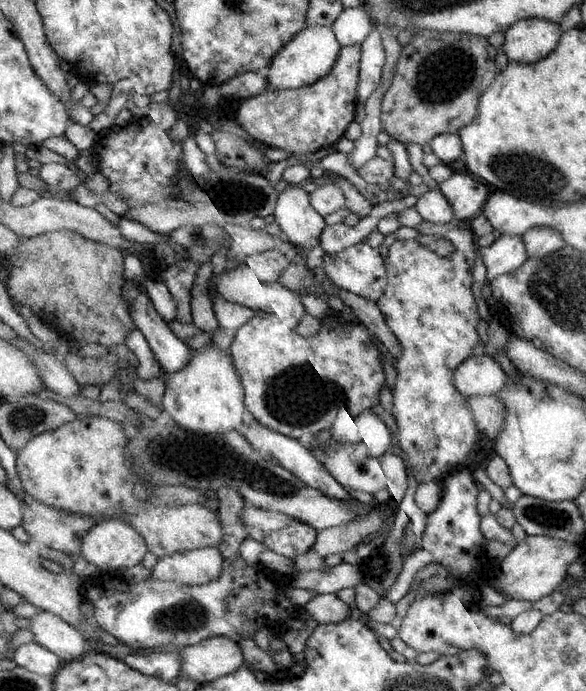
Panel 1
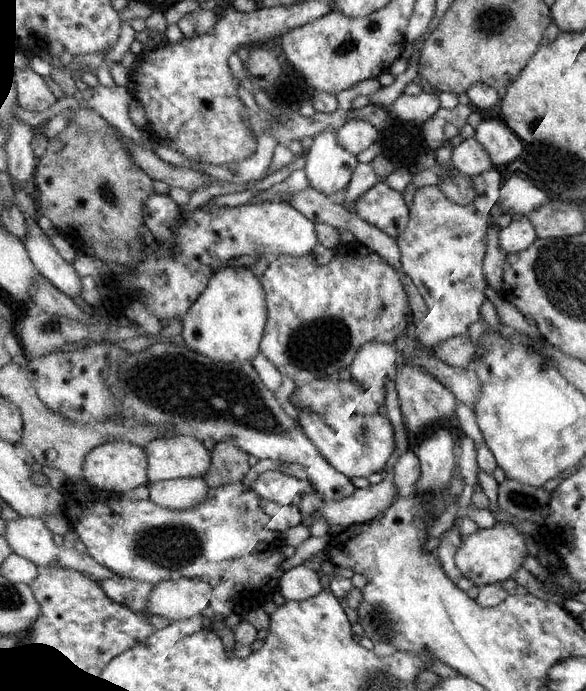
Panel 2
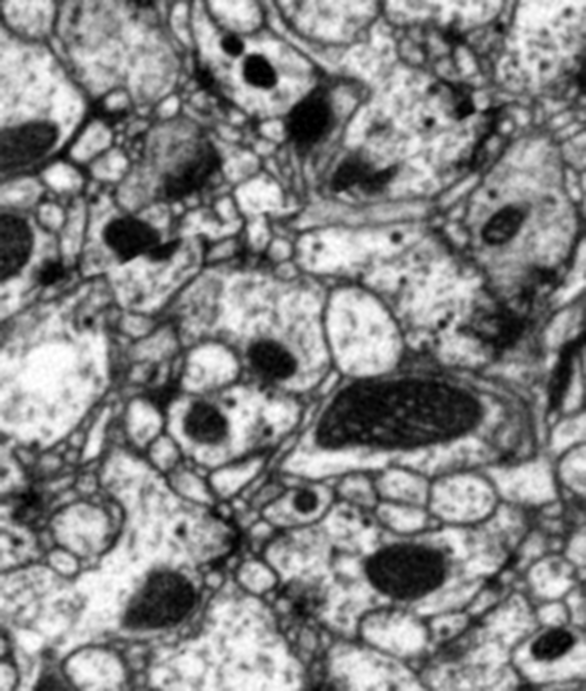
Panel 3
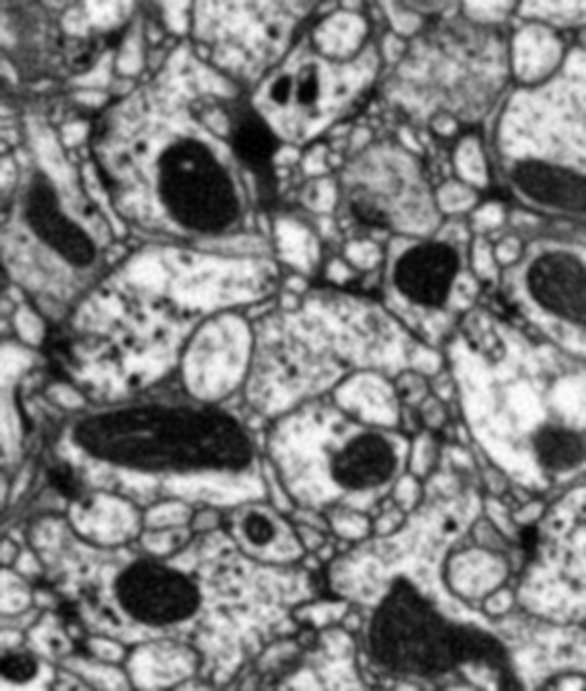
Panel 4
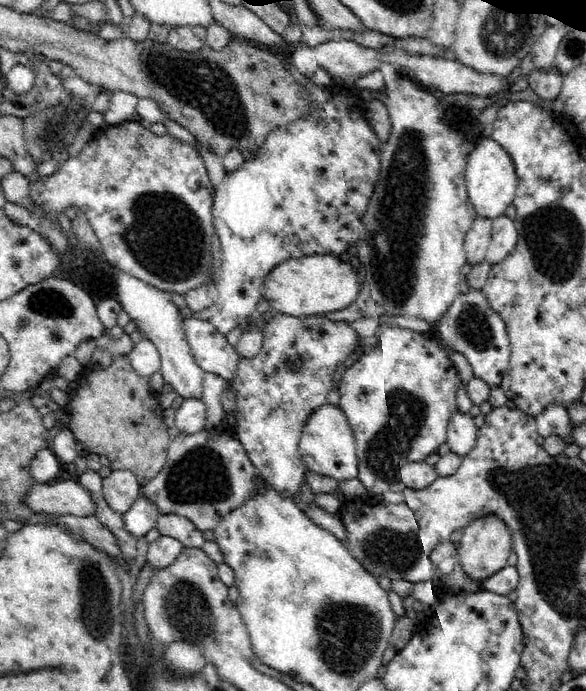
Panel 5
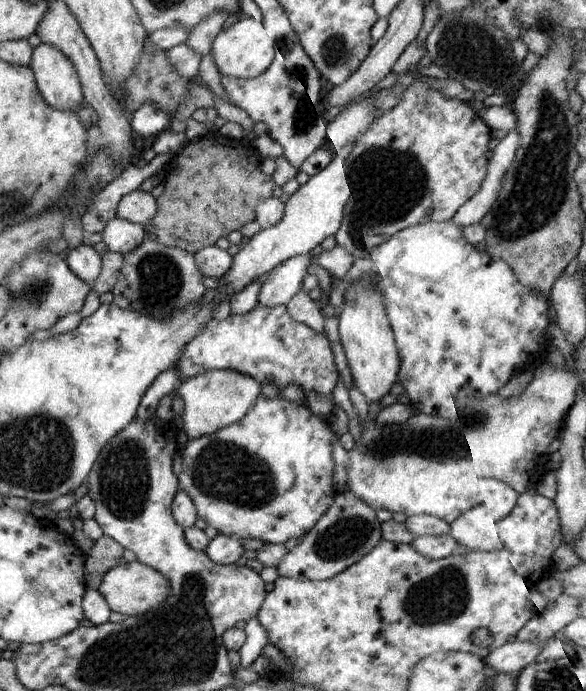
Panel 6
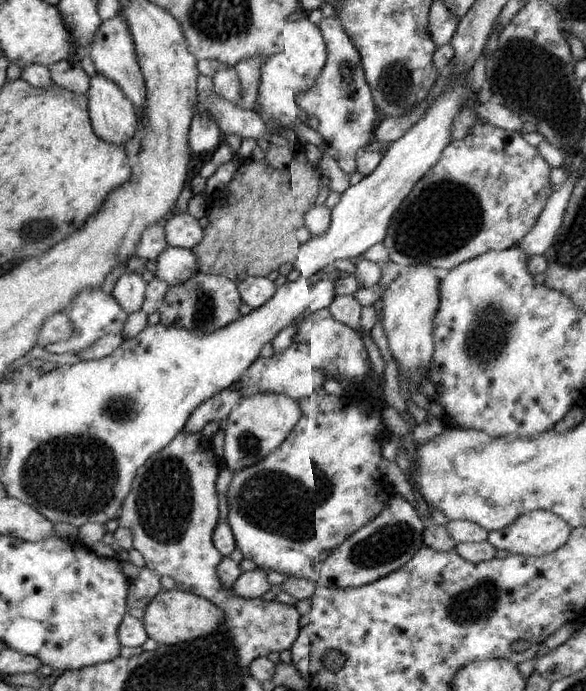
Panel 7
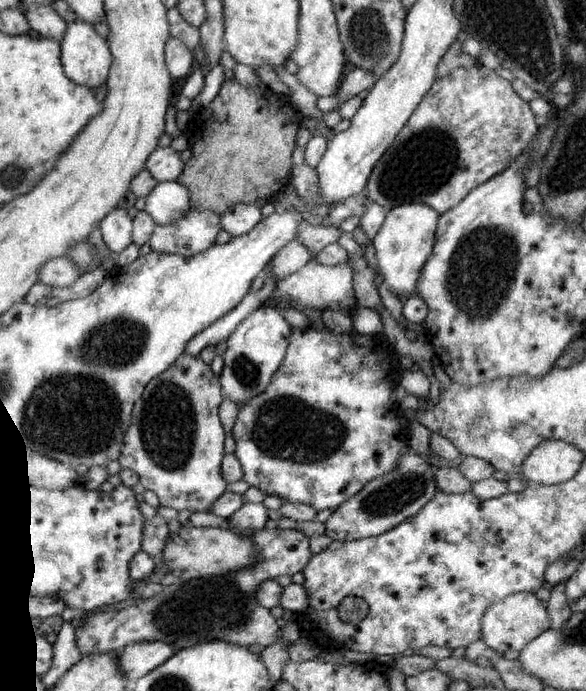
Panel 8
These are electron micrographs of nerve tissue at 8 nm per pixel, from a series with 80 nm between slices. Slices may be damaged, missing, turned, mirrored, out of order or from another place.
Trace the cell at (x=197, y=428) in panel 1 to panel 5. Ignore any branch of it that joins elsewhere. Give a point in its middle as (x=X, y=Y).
(x=311, y=286)

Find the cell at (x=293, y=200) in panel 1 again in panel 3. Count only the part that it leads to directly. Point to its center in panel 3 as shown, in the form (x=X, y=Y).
(x=259, y=201)

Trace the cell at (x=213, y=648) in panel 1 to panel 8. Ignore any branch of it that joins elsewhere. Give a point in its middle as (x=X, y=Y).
(x=508, y=625)

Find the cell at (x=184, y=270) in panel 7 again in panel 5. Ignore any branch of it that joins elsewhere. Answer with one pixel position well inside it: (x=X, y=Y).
(x=142, y=518)

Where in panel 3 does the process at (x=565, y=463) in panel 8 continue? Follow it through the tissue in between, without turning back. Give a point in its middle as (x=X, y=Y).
(x=462, y=498)

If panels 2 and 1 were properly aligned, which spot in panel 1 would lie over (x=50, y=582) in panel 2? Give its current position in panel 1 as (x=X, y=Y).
(x=68, y=665)

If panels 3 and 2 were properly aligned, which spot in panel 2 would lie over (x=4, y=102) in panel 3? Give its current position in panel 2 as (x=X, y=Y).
(x=579, y=127)

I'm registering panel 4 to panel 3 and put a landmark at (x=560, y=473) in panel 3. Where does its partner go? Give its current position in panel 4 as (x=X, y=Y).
(x=9, y=494)

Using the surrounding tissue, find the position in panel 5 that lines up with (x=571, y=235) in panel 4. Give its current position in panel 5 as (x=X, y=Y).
(x=139, y=612)

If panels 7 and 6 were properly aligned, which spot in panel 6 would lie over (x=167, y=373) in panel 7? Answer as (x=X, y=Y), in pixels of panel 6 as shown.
(x=124, y=345)

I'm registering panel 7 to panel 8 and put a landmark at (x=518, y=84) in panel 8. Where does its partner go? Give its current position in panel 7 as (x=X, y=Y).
(x=541, y=150)

